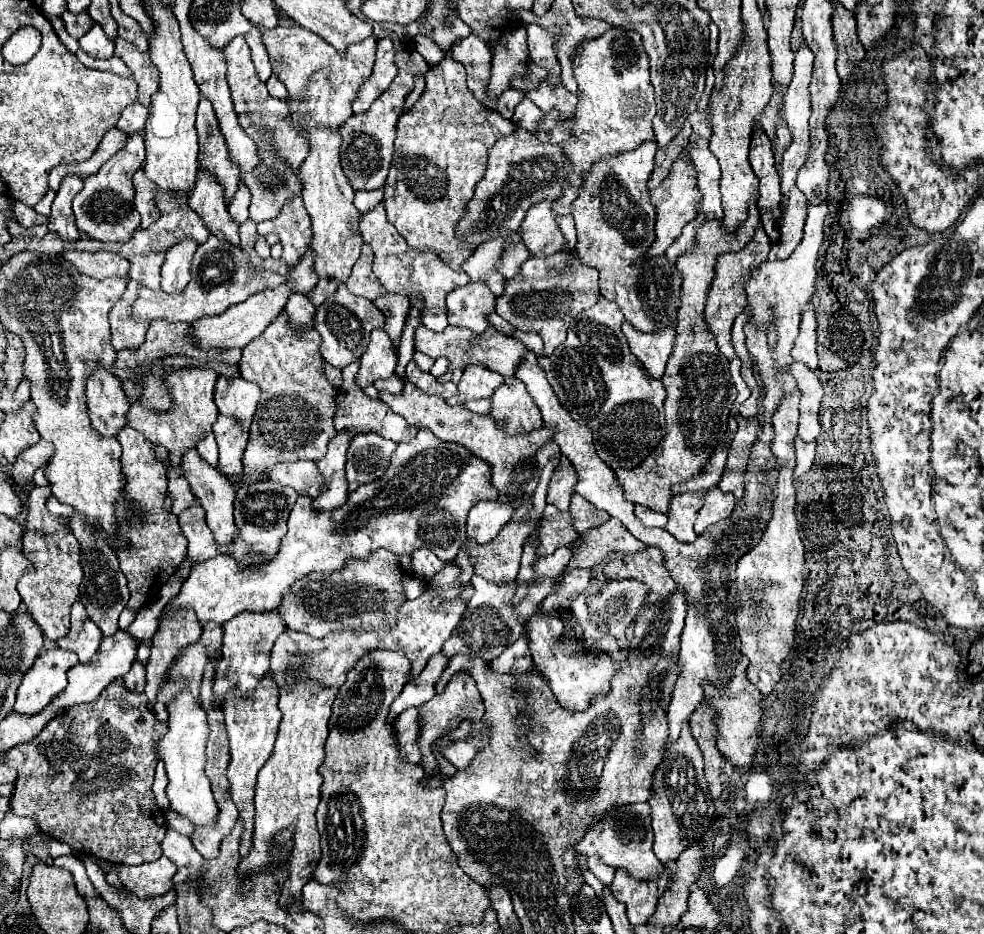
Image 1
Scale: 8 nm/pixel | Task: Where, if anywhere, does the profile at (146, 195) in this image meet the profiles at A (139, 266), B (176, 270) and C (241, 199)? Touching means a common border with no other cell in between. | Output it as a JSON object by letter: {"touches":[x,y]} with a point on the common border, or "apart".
{"A":"apart","B":"apart","C":"apart"}

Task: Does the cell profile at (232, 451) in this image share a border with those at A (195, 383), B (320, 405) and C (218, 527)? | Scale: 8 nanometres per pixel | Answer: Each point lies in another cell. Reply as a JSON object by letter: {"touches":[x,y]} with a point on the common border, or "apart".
{"A":{"touches":[214,422]},"B":{"touches":[242,456]},"C":{"touches":[224,475]}}

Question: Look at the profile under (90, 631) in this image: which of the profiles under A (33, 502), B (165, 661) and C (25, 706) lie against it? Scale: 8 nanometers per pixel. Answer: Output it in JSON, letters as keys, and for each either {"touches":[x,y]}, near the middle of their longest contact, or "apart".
{"A":{"touches":[69,622]},"B":"apart","C":{"touches":[69,650]}}

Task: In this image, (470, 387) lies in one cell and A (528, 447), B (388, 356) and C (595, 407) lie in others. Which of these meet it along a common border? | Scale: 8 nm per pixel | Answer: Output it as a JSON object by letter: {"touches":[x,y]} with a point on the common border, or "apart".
{"A":{"touches":[453,404]},"B":"apart","C":"apart"}

